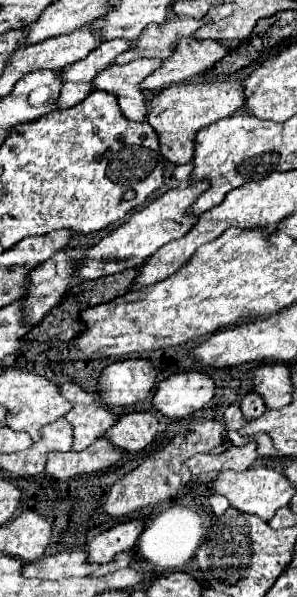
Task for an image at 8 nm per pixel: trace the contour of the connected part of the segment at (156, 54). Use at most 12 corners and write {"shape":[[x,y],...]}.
{"shape":[[172,18],[152,24],[116,64],[166,60],[174,42],[194,36],[210,18]]}

